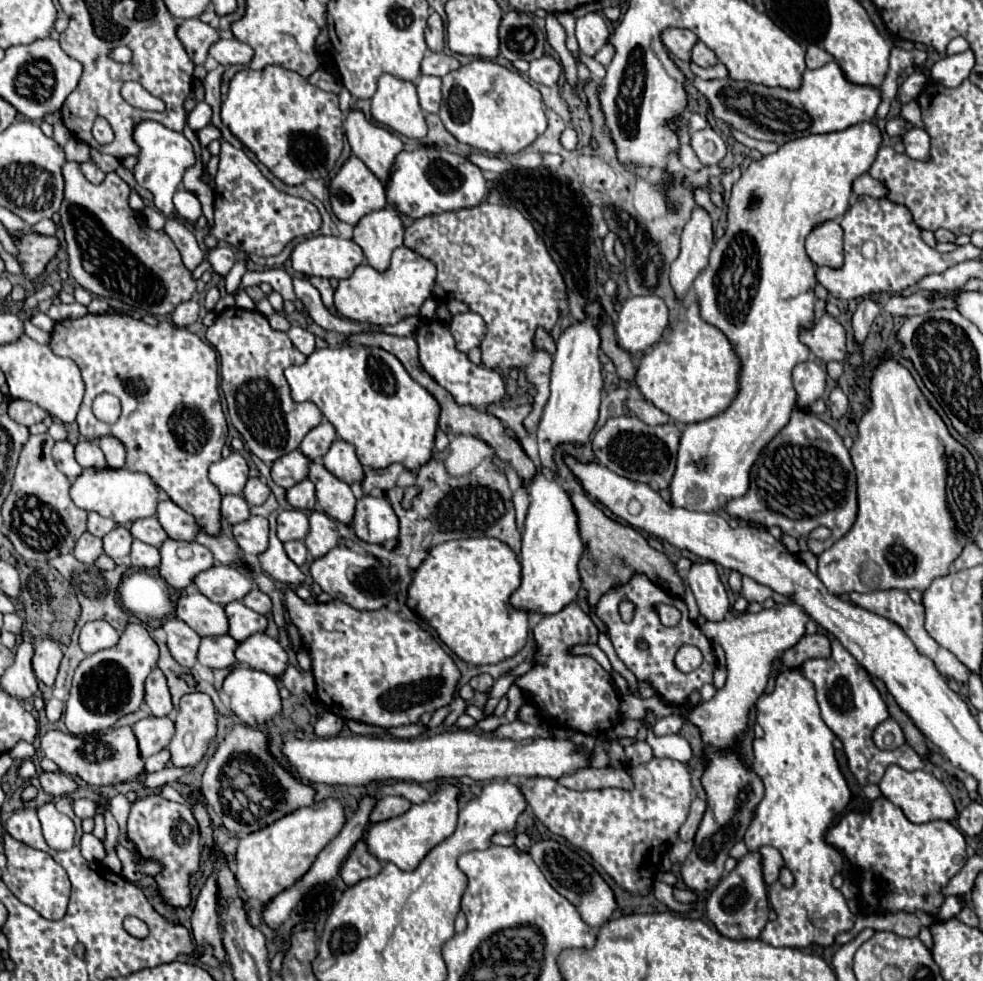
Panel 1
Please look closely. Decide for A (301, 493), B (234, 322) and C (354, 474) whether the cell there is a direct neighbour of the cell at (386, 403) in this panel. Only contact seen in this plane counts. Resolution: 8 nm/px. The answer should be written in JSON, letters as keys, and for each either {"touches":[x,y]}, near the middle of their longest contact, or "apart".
{"A":"apart","B":{"touches":[290,392]},"C":{"touches":[354,450]}}

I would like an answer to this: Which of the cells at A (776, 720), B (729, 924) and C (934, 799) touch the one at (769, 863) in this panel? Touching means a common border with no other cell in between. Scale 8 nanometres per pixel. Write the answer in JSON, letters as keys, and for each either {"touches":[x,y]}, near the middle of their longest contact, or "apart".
{"A":{"touches":[776,849]},"B":{"touches":[762,868]},"C":"apart"}

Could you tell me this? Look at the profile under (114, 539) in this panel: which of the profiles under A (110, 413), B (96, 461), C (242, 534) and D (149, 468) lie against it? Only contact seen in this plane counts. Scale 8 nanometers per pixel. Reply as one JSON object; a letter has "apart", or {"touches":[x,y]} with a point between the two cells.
{"A":"apart","B":"apart","C":"apart","D":"apart"}

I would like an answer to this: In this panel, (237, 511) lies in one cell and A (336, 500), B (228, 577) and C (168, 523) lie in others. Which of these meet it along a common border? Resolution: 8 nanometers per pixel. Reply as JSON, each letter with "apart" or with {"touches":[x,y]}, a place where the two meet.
{"A":"apart","B":"apart","C":"apart"}

